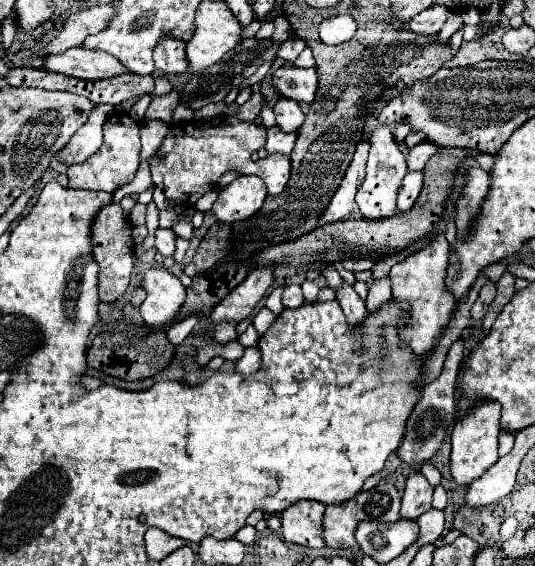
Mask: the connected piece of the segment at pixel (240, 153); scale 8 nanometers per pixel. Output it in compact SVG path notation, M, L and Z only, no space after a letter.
M217 116L217 118L213 118L209 122L201 122L201 124L199 122L187 122L179 128L179 132L175 132L175 126L173 126L173 134L175 134L175 144L173 144L171 152L167 152L167 156L163 160L159 160L159 158L149 160L153 182L155 182L155 186L159 186L165 192L167 200L177 200L177 202L193 206L207 190L215 188L215 184L219 182L219 178L227 170L241 170L241 174L261 176L267 184L267 191L270 196L277 196L289 180L291 160L287 156L273 154L273 156L263 158L263 160L253 160L251 158L257 150L261 150L265 146L265 138L267 138L265 126L259 126L253 120L239 120L237 116Z

